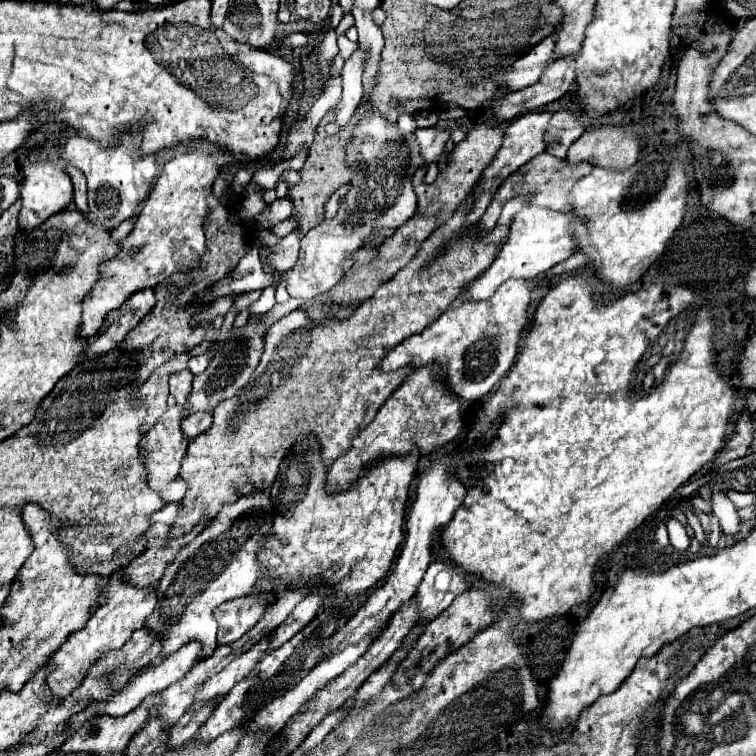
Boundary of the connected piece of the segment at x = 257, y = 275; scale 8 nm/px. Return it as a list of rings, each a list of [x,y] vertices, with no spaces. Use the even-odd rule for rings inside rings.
[[[354,9],[352,15],[354,15],[354,27],[358,29],[358,49],[366,53],[364,75],[362,75],[362,83],[364,83],[362,105],[366,105],[368,111],[364,113],[360,123],[356,123],[352,131],[352,139],[348,141],[346,147],[344,163],[352,167],[352,179],[350,179],[350,189],[344,201],[340,203],[336,217],[326,219],[324,223],[312,227],[304,235],[298,261],[290,271],[266,273],[262,269],[262,263],[258,261],[258,249],[254,249],[254,243],[250,243],[238,267],[230,275],[226,275],[226,279],[214,283],[214,287],[206,291],[206,295],[238,297],[252,289],[266,289],[270,285],[286,281],[290,297],[304,299],[304,301],[314,299],[320,293],[330,291],[342,279],[344,271],[348,271],[354,263],[352,253],[366,247],[368,239],[372,239],[372,235],[378,229],[398,229],[402,223],[406,223],[406,219],[412,219],[416,215],[418,201],[416,201],[414,187],[408,181],[414,175],[414,171],[424,165],[424,159],[422,155],[418,155],[418,143],[414,143],[414,137],[400,137],[398,123],[390,123],[380,111],[370,107],[372,105],[370,93],[376,87],[384,37],[380,27],[374,25],[370,11]]]

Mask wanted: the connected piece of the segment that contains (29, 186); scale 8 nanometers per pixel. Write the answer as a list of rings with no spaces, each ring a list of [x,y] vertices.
[[[28,163],[24,167],[24,185],[22,185],[22,211],[18,217],[18,229],[20,231],[32,231],[40,227],[48,217],[64,211],[70,207],[74,193],[72,193],[72,181],[70,177],[54,163]]]

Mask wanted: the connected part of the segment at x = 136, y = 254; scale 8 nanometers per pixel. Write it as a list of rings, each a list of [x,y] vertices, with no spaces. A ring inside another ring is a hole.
[[[200,151],[176,155],[164,165],[150,197],[142,205],[134,229],[126,239],[122,239],[124,249],[114,259],[102,265],[100,277],[82,301],[82,323],[78,333],[80,337],[88,339],[96,335],[106,315],[118,309],[130,295],[142,289],[156,287],[176,271],[188,271],[200,265],[200,259],[206,253],[206,197],[212,193],[210,187],[216,177],[218,169],[212,165],[212,159]]]

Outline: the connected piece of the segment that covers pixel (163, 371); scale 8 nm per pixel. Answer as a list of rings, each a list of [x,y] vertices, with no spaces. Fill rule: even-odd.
[[[178,353],[174,355],[170,361],[166,361],[164,365],[160,365],[158,369],[154,369],[154,373],[148,377],[148,381],[140,387],[142,391],[142,401],[146,403],[146,419],[142,421],[142,435],[146,435],[146,431],[150,431],[150,427],[154,427],[154,423],[160,419],[160,415],[166,411],[166,397],[168,397],[168,379],[172,373],[188,367],[190,361],[190,353]]]

